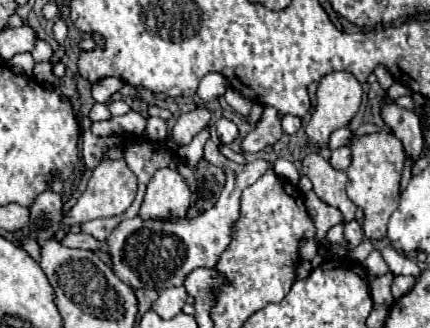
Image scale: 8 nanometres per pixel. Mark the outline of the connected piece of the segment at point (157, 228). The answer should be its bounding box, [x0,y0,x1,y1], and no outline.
[59,139,273,289]

